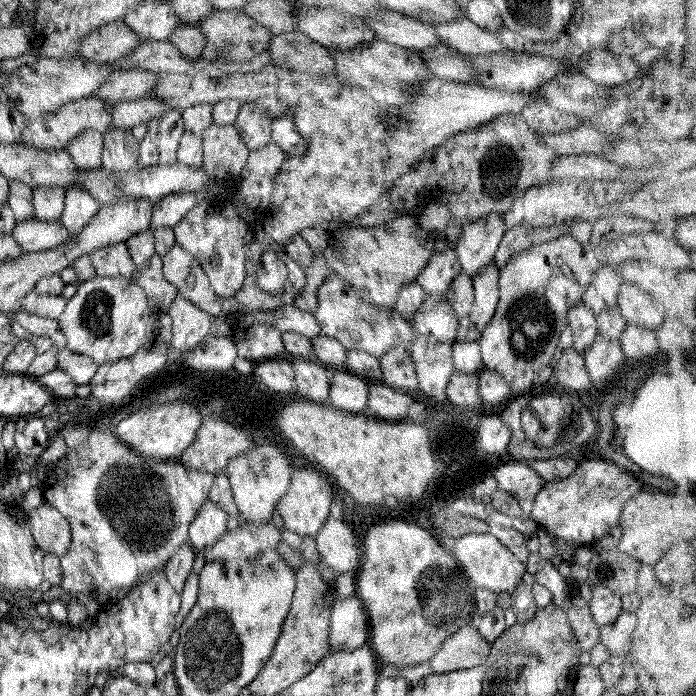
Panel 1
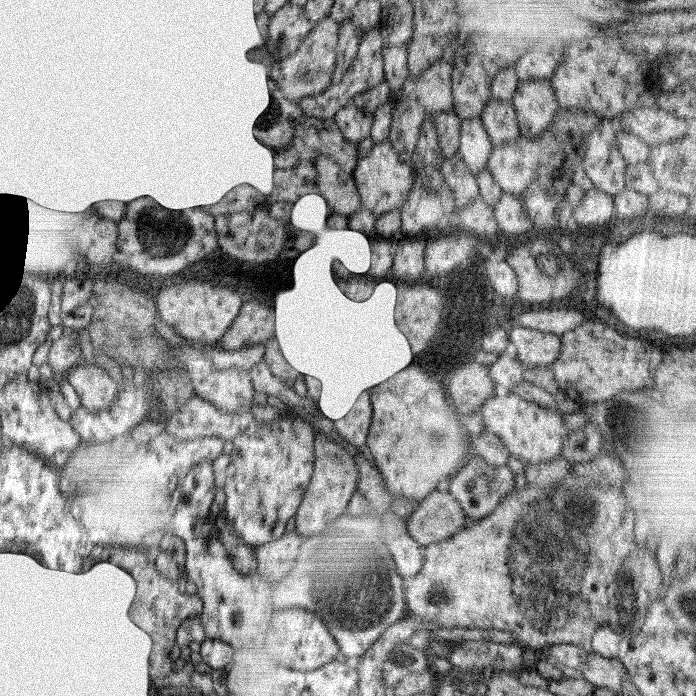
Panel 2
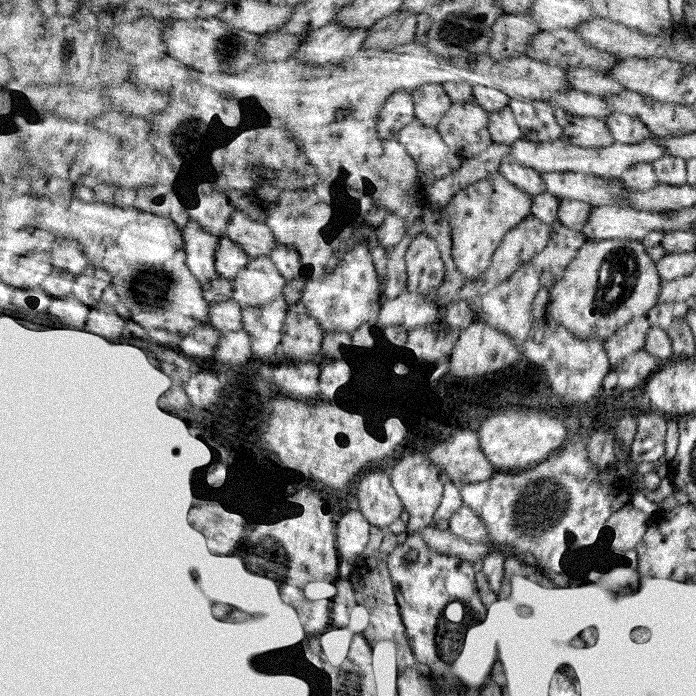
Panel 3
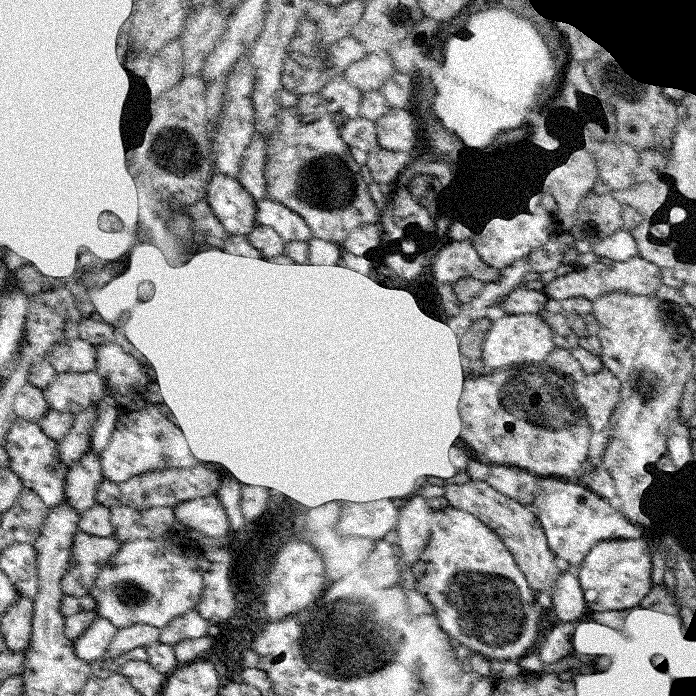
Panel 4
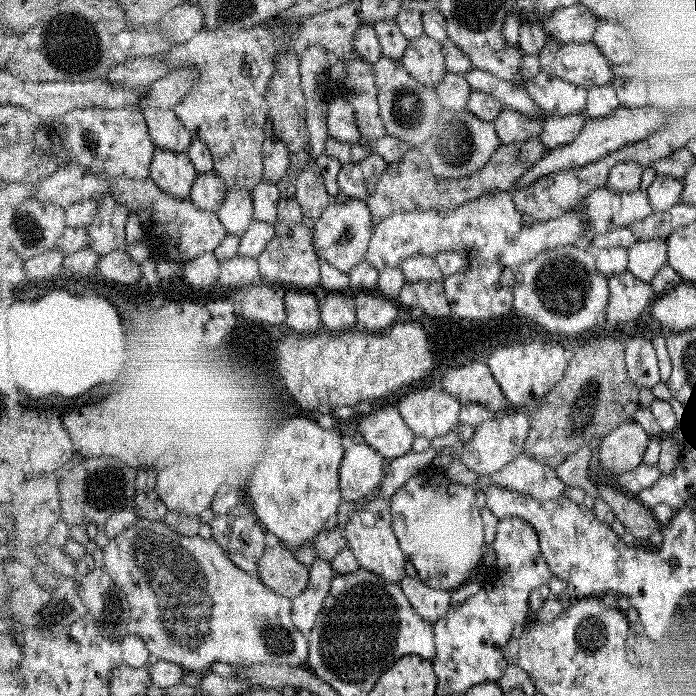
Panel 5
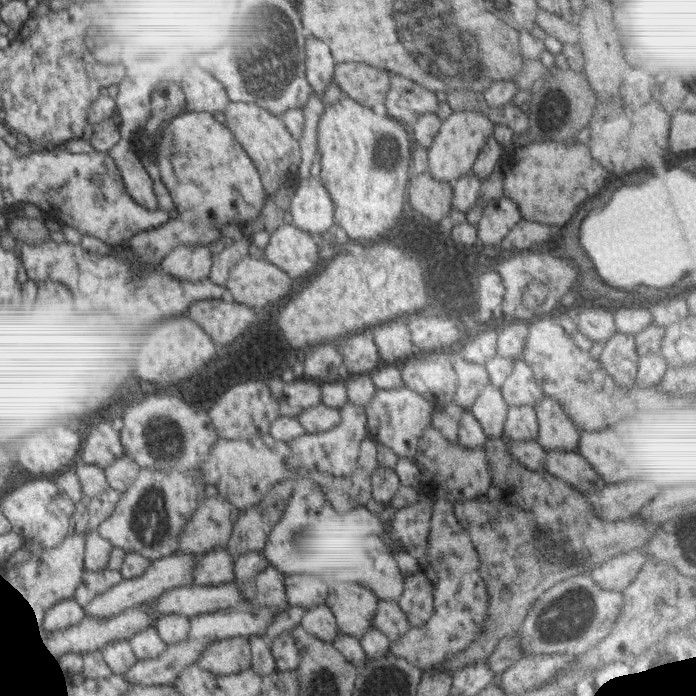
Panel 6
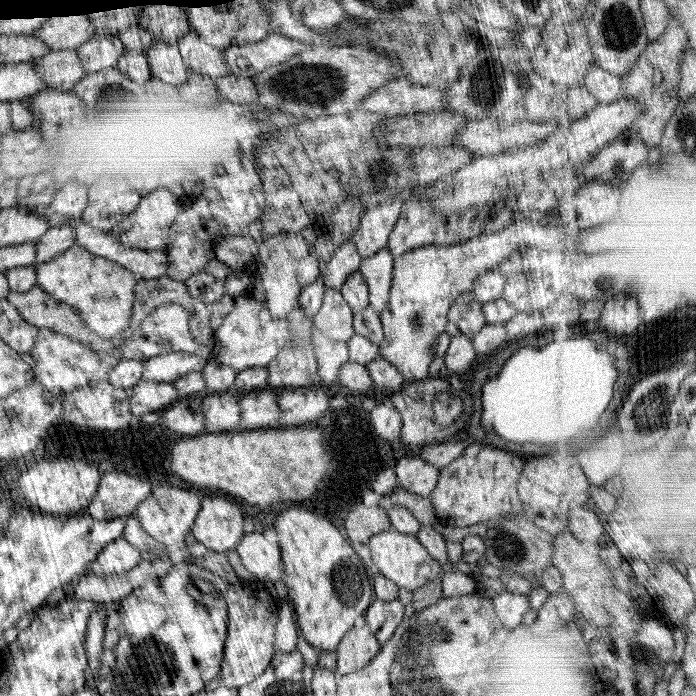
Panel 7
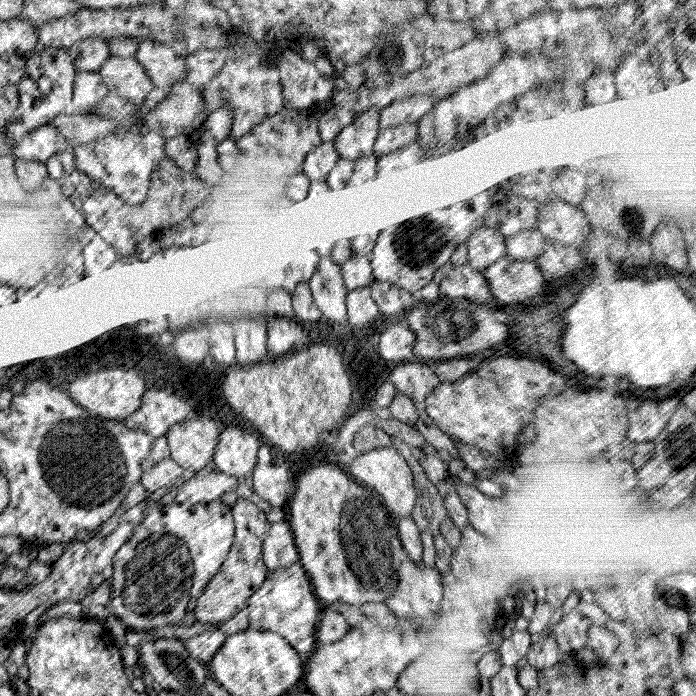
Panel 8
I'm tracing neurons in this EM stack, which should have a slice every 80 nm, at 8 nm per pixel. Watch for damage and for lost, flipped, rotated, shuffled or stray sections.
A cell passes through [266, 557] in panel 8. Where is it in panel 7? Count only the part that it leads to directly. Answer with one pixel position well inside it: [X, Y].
[287, 635]

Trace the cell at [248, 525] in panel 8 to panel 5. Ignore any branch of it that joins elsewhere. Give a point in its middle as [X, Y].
[368, 533]

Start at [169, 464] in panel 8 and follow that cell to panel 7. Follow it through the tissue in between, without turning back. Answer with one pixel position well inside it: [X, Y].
[119, 557]

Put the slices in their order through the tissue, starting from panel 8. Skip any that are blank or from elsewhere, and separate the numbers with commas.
8, 4, 1, 3, 7, 6, 2, 5

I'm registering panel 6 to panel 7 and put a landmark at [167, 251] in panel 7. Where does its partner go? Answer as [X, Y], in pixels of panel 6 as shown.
[372, 530]

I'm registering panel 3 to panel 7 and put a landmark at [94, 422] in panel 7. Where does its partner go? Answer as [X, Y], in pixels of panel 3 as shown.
[487, 368]

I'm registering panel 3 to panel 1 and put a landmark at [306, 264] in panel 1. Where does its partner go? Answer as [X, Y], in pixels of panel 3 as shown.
[387, 247]

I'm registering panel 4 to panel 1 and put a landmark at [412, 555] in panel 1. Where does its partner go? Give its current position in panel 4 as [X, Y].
[480, 400]

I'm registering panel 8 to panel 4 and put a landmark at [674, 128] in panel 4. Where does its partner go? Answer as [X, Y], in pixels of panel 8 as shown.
[671, 501]

